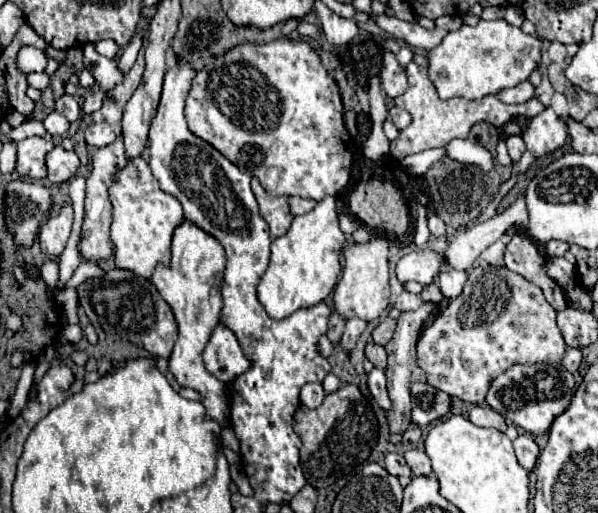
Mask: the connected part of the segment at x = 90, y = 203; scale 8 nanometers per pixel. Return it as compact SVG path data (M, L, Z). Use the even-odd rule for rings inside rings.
M121 135L107 147L99 149L93 155L93 169L87 179L87 199L85 199L85 221L83 221L83 231L81 231L81 253L85 259L95 261L95 259L109 259L113 255L113 243L109 237L109 225L111 225L111 201L109 201L109 187L115 181L117 169L125 167L127 157L123 149L123 139Z

